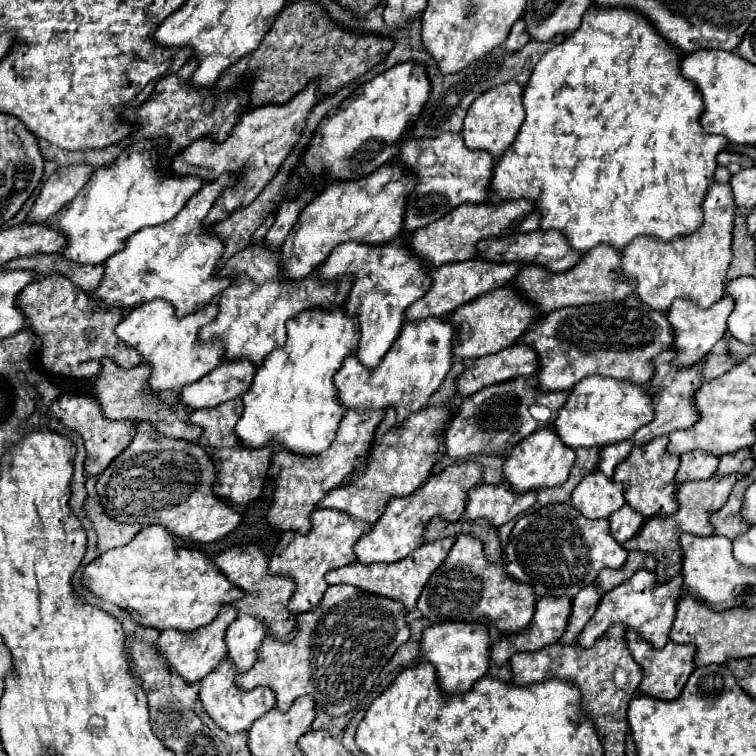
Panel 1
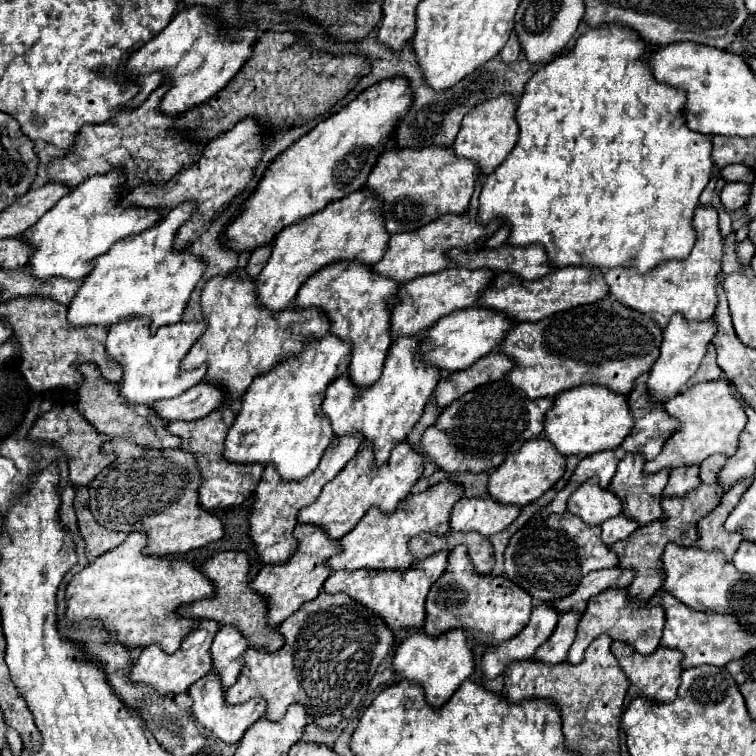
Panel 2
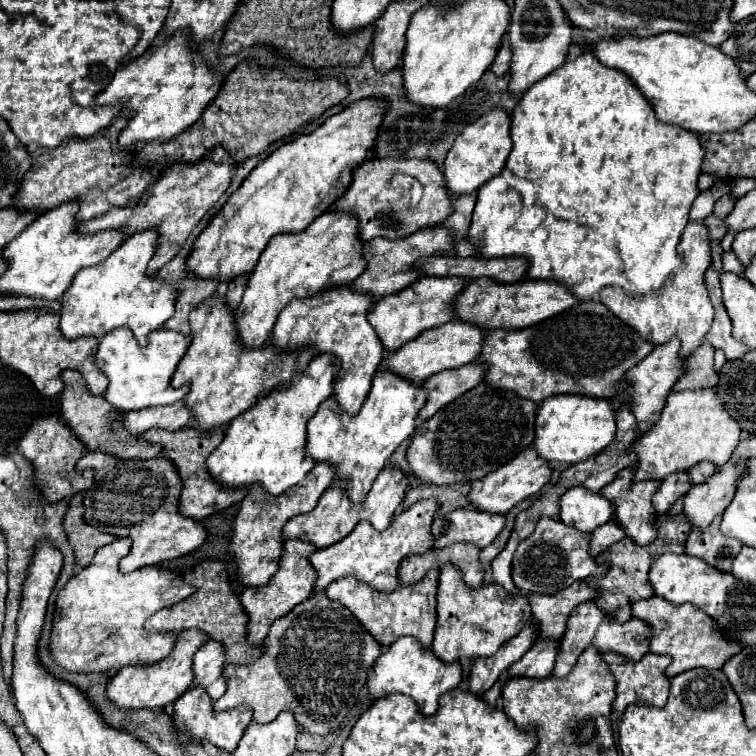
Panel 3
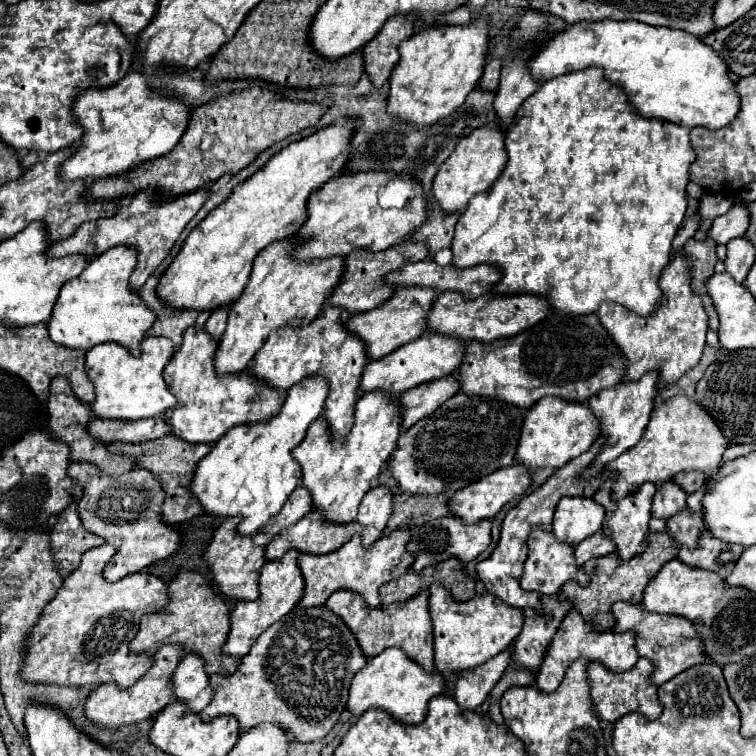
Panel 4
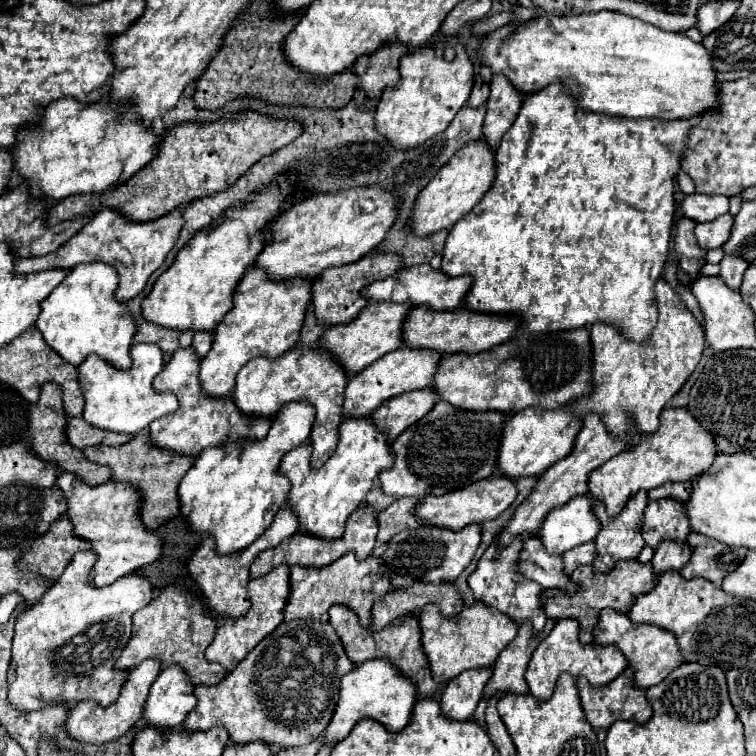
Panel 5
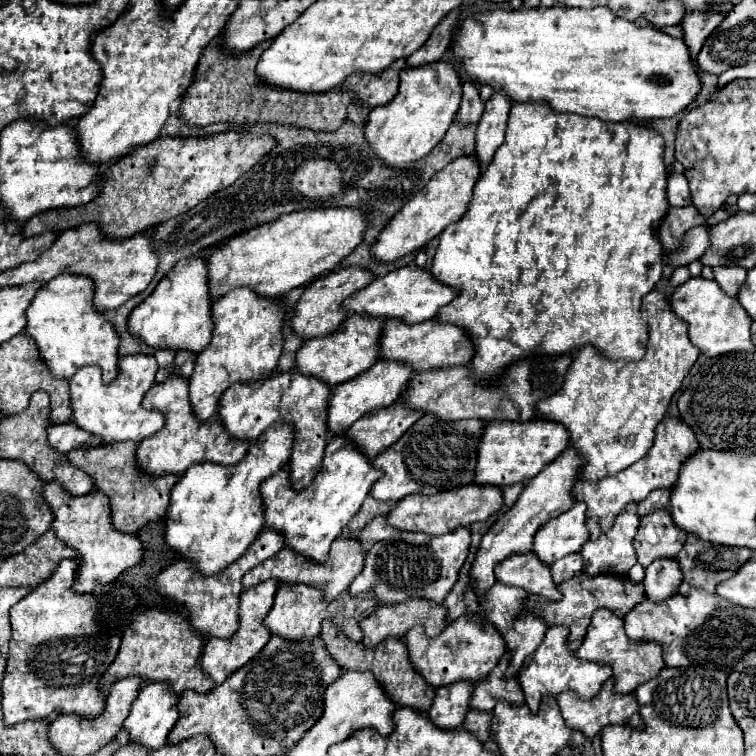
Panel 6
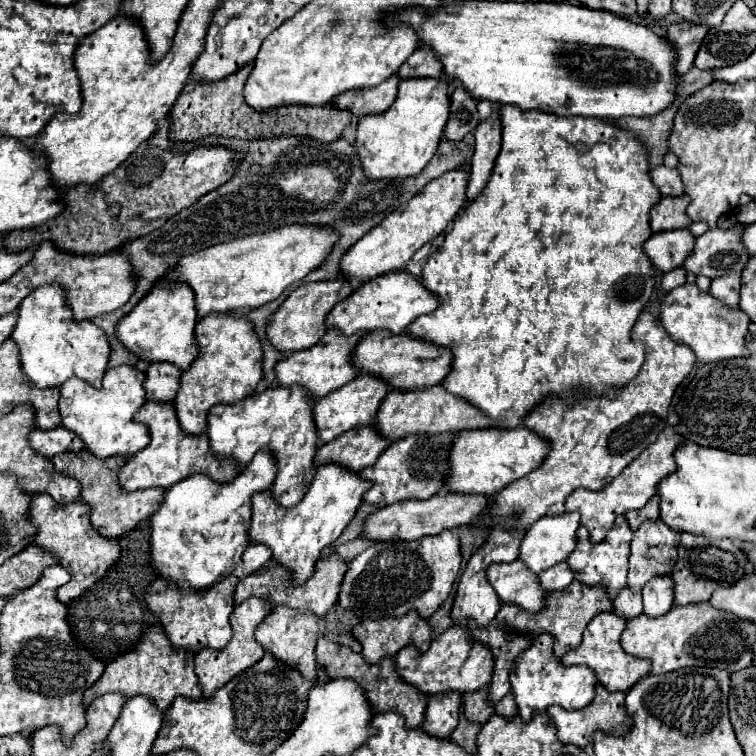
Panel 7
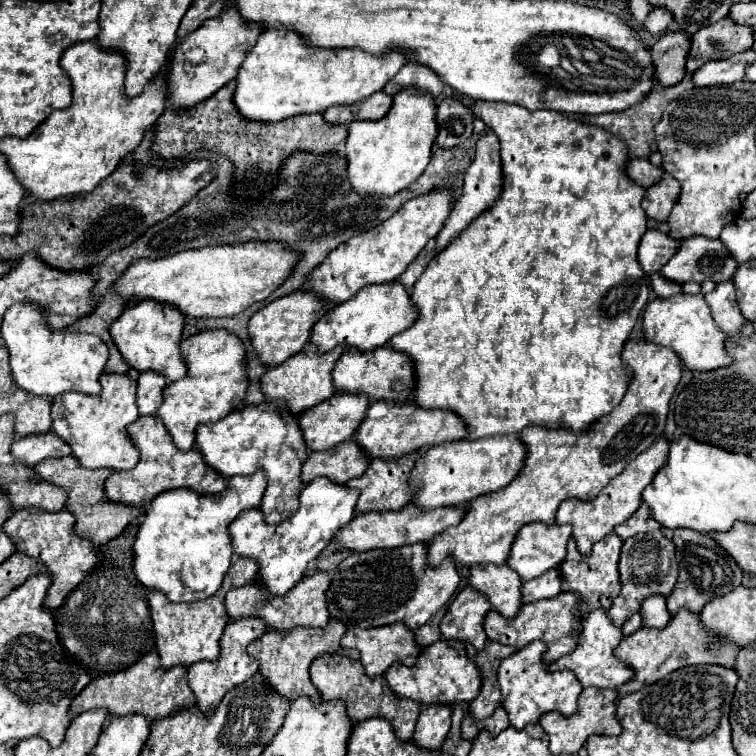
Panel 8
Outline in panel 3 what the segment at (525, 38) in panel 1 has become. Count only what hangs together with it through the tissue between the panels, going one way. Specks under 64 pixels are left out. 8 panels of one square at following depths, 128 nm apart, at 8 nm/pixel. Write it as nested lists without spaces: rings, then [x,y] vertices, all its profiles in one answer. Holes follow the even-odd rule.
[[[504,40],[504,42],[500,44],[500,48],[498,48],[498,54],[496,54],[490,70],[492,70],[496,76],[504,76],[504,74],[508,72],[508,68],[510,68],[510,44]]]

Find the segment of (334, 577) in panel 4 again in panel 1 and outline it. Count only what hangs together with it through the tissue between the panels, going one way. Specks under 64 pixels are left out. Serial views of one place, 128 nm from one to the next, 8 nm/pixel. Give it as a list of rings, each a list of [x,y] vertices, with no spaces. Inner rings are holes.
[[[468,460],[462,464],[452,464],[444,468],[440,474],[430,476],[420,490],[402,498],[392,498],[384,514],[372,526],[372,530],[362,534],[360,540],[356,542],[354,546],[356,560],[362,564],[374,564],[374,562],[398,562],[408,558],[416,548],[424,544],[422,530],[434,516],[442,516],[448,522],[458,522],[462,518],[468,490],[480,482],[480,476],[482,466],[478,462]]]

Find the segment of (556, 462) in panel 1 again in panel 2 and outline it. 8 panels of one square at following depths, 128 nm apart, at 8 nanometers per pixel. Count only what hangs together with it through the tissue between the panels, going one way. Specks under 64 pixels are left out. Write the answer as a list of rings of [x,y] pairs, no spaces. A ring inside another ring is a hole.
[[[544,438],[528,440],[528,444],[524,444],[524,448],[520,448],[520,452],[508,456],[508,460],[504,460],[504,464],[500,468],[496,468],[496,472],[490,474],[488,494],[498,504],[510,504],[510,506],[522,508],[522,506],[538,500],[548,488],[552,488],[556,484],[556,480],[562,478],[564,466],[566,466],[564,458],[556,456],[556,452],[552,452],[552,448],[548,448],[548,440],[544,440]]]

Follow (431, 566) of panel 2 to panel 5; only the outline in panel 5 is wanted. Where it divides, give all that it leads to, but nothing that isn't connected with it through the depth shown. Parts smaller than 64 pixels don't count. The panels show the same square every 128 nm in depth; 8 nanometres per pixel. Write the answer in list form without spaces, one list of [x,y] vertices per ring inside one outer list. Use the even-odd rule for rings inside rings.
[[[332,606],[330,614],[330,624],[334,626],[338,638],[344,644],[346,656],[354,662],[354,664],[362,664],[374,658],[386,658],[390,660],[390,664],[394,668],[398,668],[398,672],[402,676],[406,676],[414,686],[416,686],[416,694],[418,700],[426,700],[426,698],[434,698],[436,690],[438,690],[438,682],[432,678],[430,668],[428,668],[428,660],[420,648],[420,628],[418,628],[418,618],[404,618],[404,620],[394,620],[392,624],[388,624],[388,628],[380,630],[378,634],[370,634],[368,630],[362,630],[360,624],[356,622],[356,614],[352,614],[348,608],[344,606]]]

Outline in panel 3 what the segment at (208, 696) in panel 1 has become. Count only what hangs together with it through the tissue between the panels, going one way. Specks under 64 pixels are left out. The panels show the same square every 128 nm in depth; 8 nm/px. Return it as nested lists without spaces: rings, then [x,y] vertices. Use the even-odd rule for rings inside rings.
[[[194,686],[174,702],[172,722],[174,722],[174,736],[182,748],[188,748],[192,744],[210,742],[224,752],[232,752],[238,746],[244,730],[252,722],[252,710],[240,706],[240,708],[226,710],[226,712],[214,712],[212,702],[208,700],[208,694],[202,688]]]

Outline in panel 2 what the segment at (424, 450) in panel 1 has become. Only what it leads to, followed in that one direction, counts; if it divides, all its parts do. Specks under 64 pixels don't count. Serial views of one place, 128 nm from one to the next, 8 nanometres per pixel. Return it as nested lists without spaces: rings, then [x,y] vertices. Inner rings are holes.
[[[400,442],[392,450],[388,462],[380,468],[372,468],[372,452],[368,452],[368,448],[360,448],[356,456],[344,466],[344,470],[322,488],[318,500],[298,512],[298,522],[320,526],[328,538],[340,540],[360,522],[368,508],[376,506],[384,514],[392,514],[396,504],[410,494],[412,484],[422,476],[422,466],[424,458],[416,454],[406,442]]]

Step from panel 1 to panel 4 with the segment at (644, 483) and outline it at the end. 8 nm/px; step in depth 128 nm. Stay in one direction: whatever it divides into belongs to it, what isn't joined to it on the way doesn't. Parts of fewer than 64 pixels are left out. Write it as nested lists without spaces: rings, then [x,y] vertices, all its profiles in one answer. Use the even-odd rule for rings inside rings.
[[[602,482],[598,492],[592,496],[600,506],[606,508],[606,518],[604,518],[602,530],[606,536],[610,536],[614,540],[620,562],[628,562],[632,556],[644,552],[644,540],[648,536],[648,520],[650,520],[650,502],[652,502],[654,492],[656,492],[654,484],[642,484],[636,492],[628,494],[624,500],[612,502],[610,500],[610,484]]]

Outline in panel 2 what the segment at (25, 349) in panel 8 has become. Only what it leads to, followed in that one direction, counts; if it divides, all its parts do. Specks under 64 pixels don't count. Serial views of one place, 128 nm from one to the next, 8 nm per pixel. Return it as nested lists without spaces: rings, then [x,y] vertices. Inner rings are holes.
[[[174,208],[156,226],[152,226],[136,236],[128,236],[128,240],[120,240],[120,244],[114,244],[108,250],[108,254],[98,256],[92,262],[92,272],[84,278],[82,286],[78,288],[76,296],[72,298],[72,302],[68,306],[68,322],[72,326],[98,326],[98,324],[112,326],[112,324],[128,320],[128,318],[146,316],[146,318],[150,318],[150,330],[180,322],[184,306],[206,268],[198,258],[194,258],[186,252],[172,252],[172,236],[176,234],[176,228],[180,228],[180,224],[184,224],[184,220],[188,220],[188,208]]]

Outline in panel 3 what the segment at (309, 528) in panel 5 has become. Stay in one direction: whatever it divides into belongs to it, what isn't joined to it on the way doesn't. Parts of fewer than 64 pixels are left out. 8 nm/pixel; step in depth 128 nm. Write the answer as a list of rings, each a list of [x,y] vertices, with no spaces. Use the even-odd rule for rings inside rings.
[[[380,370],[374,376],[370,394],[356,416],[344,416],[344,412],[336,408],[336,400],[332,398],[320,404],[318,412],[308,420],[308,438],[304,452],[316,464],[332,466],[336,480],[346,484],[346,498],[354,504],[360,504],[366,498],[378,472],[388,464],[390,454],[414,434],[414,418],[418,416],[422,406],[424,390],[420,388],[420,384],[412,384],[392,372]]]

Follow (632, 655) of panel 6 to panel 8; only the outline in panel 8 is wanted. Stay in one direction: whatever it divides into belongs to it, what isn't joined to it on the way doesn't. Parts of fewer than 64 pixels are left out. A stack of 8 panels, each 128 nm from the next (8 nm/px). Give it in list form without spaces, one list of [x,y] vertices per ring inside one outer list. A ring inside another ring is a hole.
[[[590,612],[588,616],[582,616],[580,620],[582,630],[578,636],[578,646],[562,656],[560,660],[552,662],[548,666],[550,672],[558,672],[558,670],[572,670],[578,678],[578,682],[582,684],[582,688],[618,688],[620,684],[628,682],[632,678],[632,670],[628,670],[628,666],[620,664],[620,660],[616,660],[612,656],[614,648],[620,644],[622,632],[612,628],[612,622],[608,620],[606,612]]]

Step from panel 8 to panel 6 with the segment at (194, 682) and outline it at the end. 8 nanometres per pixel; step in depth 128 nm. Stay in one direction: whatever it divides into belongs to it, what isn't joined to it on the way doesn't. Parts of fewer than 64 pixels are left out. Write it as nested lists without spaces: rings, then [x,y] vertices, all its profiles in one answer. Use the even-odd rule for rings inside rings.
[[[268,580],[264,584],[258,584],[256,588],[250,588],[248,592],[242,592],[240,596],[240,626],[236,630],[236,634],[230,638],[230,640],[220,640],[220,638],[210,638],[206,644],[204,644],[204,650],[202,650],[202,672],[214,682],[214,686],[222,684],[232,672],[236,672],[238,668],[242,668],[248,660],[252,660],[260,648],[266,646],[266,642],[270,640],[268,636],[268,630],[262,626],[266,614],[270,612],[272,608],[272,600],[274,600],[274,594],[276,594],[276,580]]]

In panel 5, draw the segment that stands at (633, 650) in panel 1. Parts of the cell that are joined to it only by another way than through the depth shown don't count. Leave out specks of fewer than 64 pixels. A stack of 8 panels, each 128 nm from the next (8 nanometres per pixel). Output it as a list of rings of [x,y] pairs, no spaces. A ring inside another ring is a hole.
[[[626,668],[616,680],[612,680],[612,684],[608,684],[608,688],[592,688],[588,680],[576,680],[576,686],[580,692],[584,716],[594,730],[610,728],[616,720],[636,720],[644,724],[652,716],[652,708],[646,704],[646,690],[632,688],[632,668]]]

